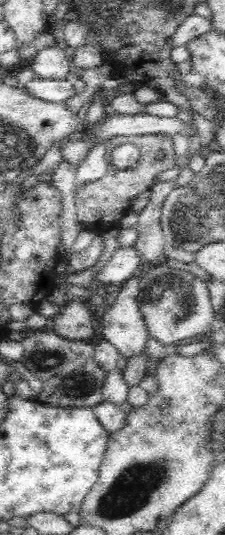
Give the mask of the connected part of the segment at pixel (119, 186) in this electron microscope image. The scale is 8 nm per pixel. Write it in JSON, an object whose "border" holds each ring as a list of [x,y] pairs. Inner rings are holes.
{"border":[[[140,135],[138,137],[130,137],[129,139],[112,139],[105,145],[105,161],[106,161],[106,174],[94,183],[81,187],[75,193],[75,208],[80,223],[85,225],[85,228],[95,234],[99,235],[100,232],[109,229],[112,225],[122,219],[129,208],[129,198],[142,193],[142,191],[150,190],[152,184],[158,175],[169,169],[174,169],[177,164],[177,151],[176,144],[173,142],[173,137],[170,135]],[[131,142],[138,146],[140,150],[140,159],[130,169],[121,171],[113,166],[111,156],[113,150],[119,144]],[[163,151],[164,159],[158,161],[156,154]]]}

